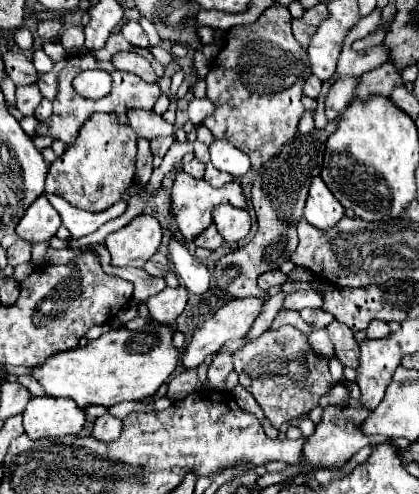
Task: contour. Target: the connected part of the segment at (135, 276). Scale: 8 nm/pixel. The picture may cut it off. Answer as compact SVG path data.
M127 267L127 269L125 269L125 279L135 285L133 297L135 297L139 303L147 301L151 295L155 295L155 293L159 293L159 291L163 291L163 289L167 287L163 277L153 277L153 275L149 275L145 269Z

